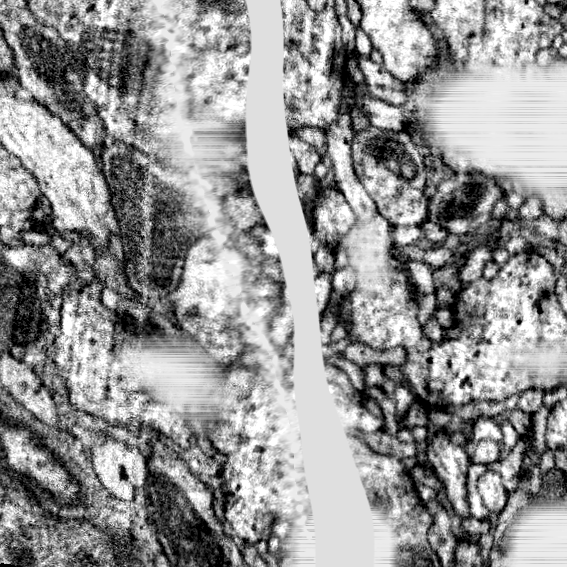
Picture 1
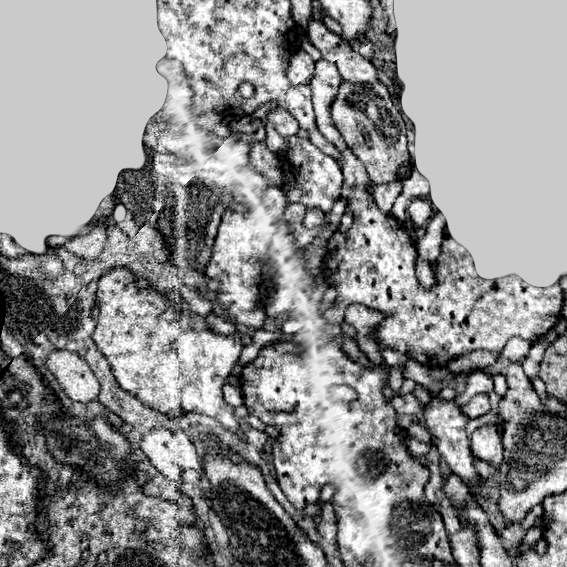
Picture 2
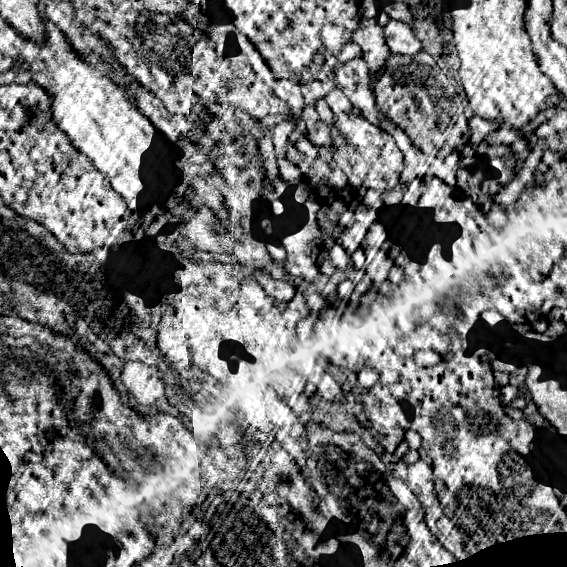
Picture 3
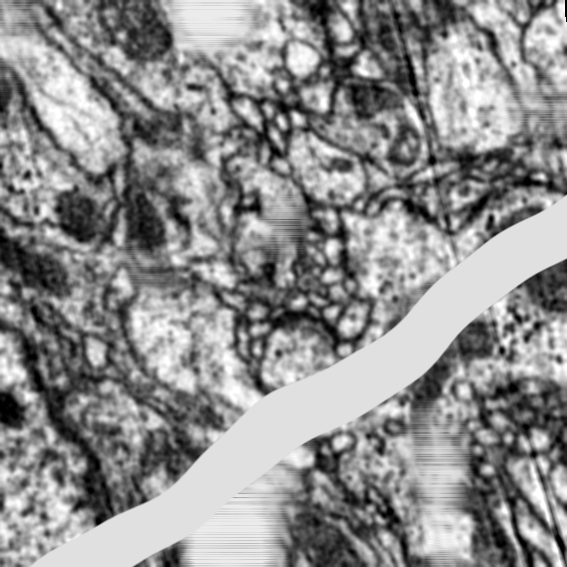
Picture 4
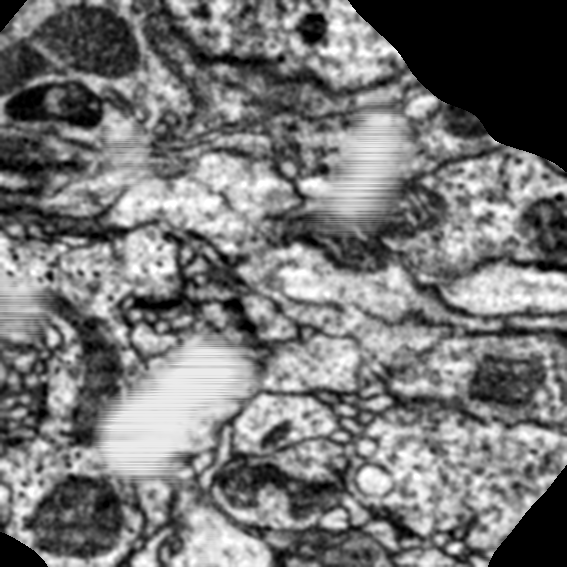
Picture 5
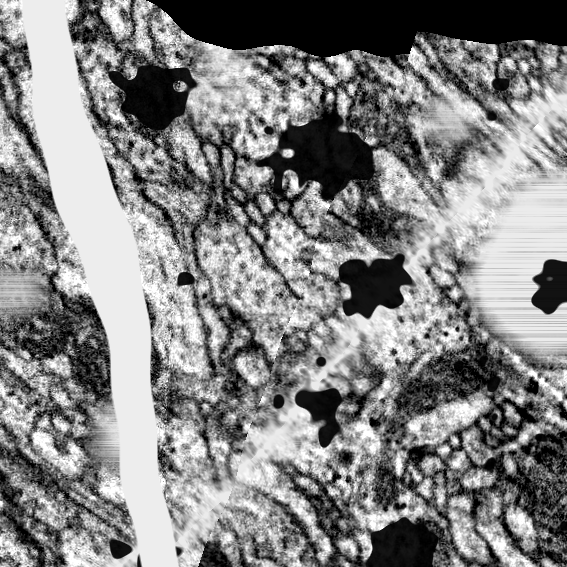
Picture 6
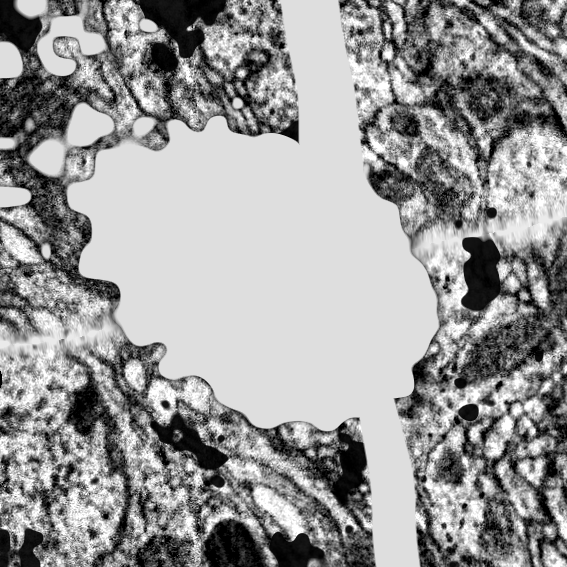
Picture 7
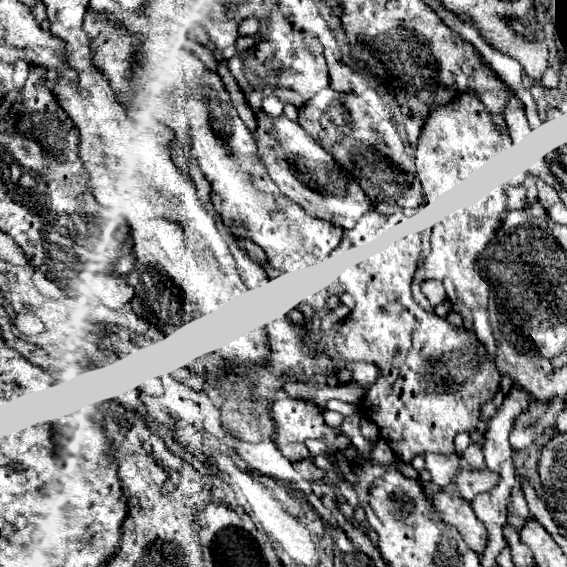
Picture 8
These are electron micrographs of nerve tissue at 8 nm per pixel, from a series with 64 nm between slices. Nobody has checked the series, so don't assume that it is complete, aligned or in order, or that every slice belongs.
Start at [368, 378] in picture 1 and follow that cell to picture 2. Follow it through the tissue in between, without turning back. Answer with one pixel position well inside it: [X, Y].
[393, 359]

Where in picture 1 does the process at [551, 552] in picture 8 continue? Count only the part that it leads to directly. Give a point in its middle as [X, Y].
[493, 493]

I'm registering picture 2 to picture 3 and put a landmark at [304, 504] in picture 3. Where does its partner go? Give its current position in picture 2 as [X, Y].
[208, 550]

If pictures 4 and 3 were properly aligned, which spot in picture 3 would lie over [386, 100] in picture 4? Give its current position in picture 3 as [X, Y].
[418, 73]

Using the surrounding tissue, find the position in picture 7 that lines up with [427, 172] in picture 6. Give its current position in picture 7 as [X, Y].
[477, 128]

